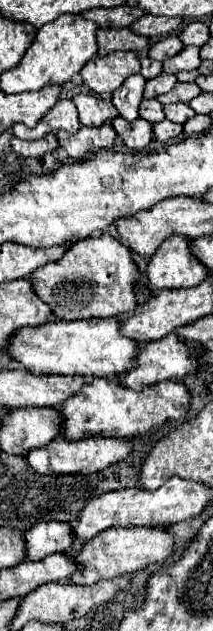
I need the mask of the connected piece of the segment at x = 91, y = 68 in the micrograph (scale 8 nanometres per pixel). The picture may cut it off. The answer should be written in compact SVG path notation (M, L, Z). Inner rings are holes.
M114 51L104 57L96 55L80 71L84 85L98 95L116 91L124 79L134 73L140 73L140 61L134 51Z

